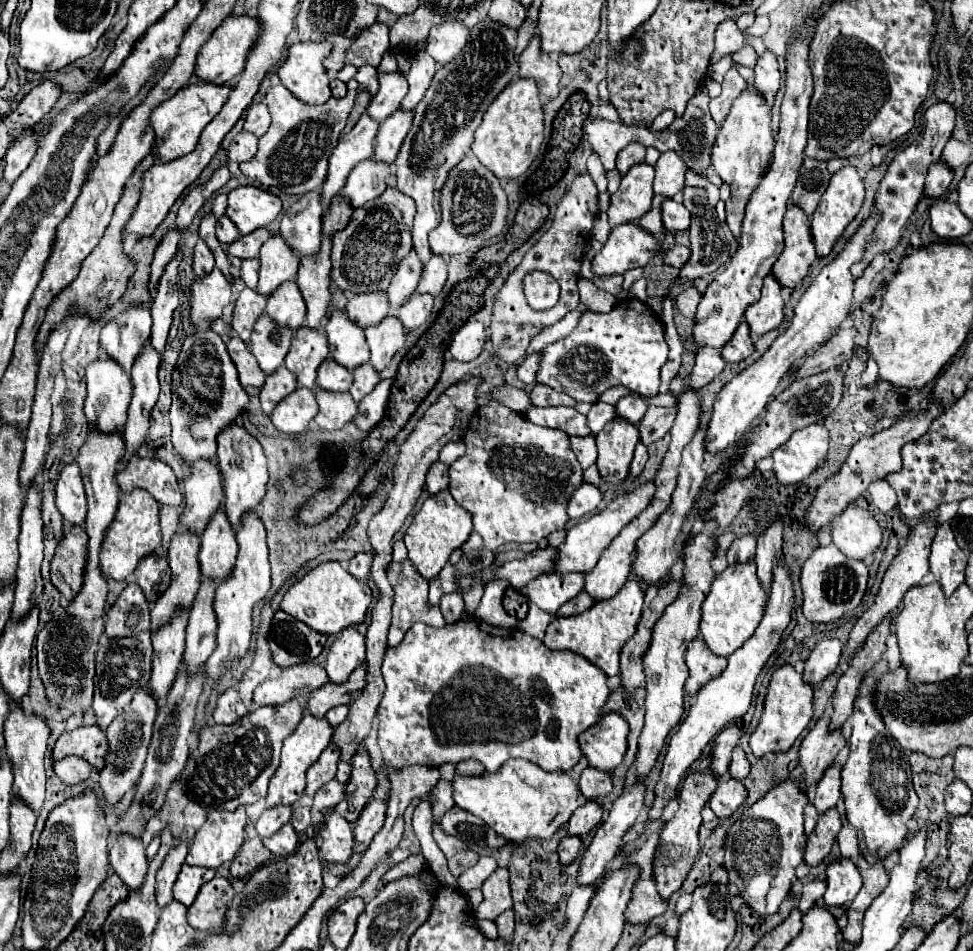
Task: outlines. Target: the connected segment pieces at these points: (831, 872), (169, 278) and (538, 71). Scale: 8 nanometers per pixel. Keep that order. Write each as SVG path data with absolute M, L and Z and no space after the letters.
M840 856L838 860L830 862L826 868L826 882L828 890L824 894L826 906L844 906L854 900L858 888L862 886L860 872L850 858Z
M180 252L176 258L166 266L160 282L158 282L158 292L150 304L150 314L152 314L152 336L150 336L150 346L158 352L164 354L168 330L172 324L172 314L178 306L178 288L176 288L176 274L178 274L178 262L180 262Z
M534 36L528 48L520 54L518 64L520 64L520 72L518 72L520 78L532 78L538 84L540 96L544 102L554 100L558 96L560 92L558 84L562 78L562 70L550 56L542 54L538 36Z

